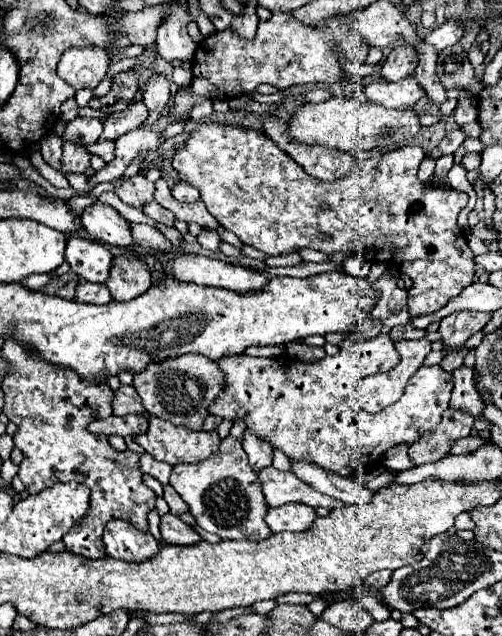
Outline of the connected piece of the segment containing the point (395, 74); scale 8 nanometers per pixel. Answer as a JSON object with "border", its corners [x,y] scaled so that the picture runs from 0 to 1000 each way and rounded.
{"border":[[[821,72],[785,75],[769,97],[761,101],[761,123],[773,129],[793,129],[829,110],[829,79]]]}

